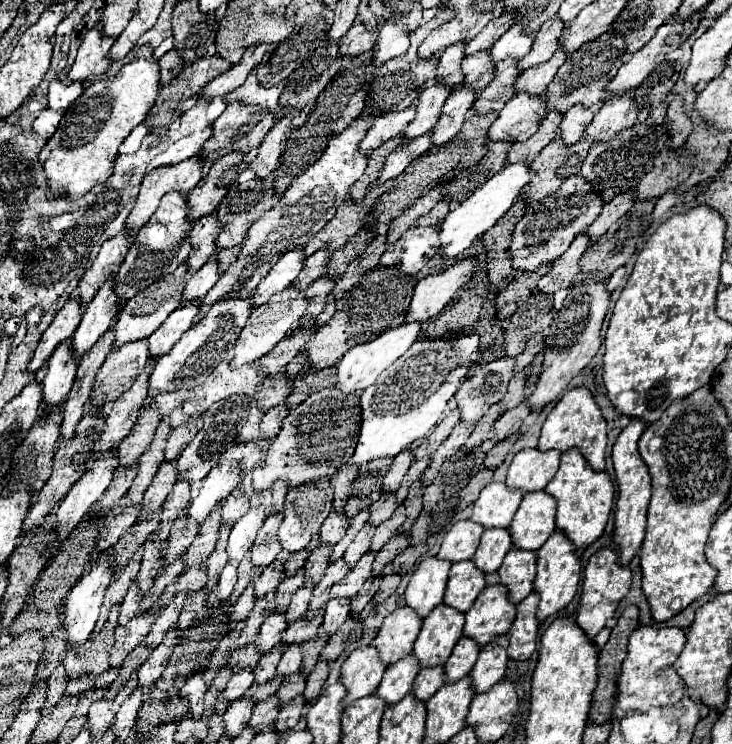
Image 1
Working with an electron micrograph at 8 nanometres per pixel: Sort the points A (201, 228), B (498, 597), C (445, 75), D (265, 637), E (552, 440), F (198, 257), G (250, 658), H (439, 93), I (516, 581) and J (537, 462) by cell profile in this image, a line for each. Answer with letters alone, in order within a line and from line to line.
A F
B
C
D
E
G
H
I
J

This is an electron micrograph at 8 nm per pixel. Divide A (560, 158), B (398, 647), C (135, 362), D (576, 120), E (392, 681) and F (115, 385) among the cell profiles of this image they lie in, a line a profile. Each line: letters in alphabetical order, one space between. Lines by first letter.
A
B
C F
D
E

